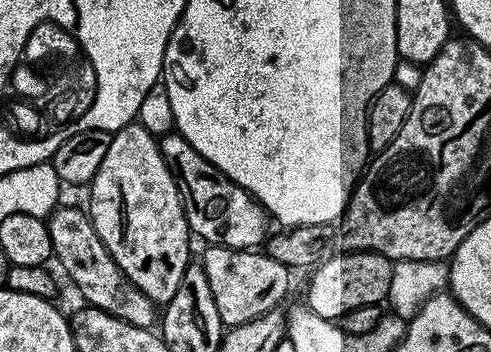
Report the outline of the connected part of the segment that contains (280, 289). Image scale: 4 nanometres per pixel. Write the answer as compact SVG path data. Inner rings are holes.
M210 246L200 257L204 274L208 278L208 286L212 286L212 298L216 298L216 310L220 310L223 325L233 326L243 324L252 318L260 318L266 312L273 312L279 307L278 303L286 296L290 288L291 269L276 262L262 250L239 250L236 248L219 248Z

